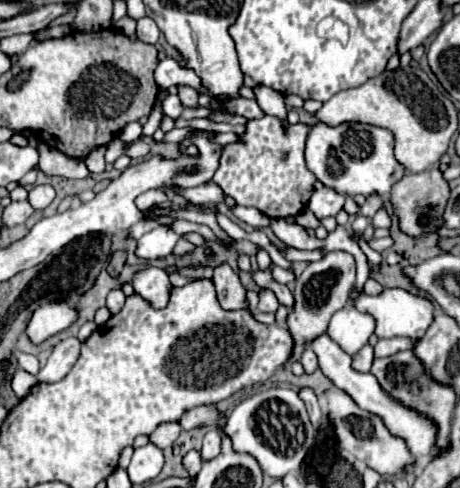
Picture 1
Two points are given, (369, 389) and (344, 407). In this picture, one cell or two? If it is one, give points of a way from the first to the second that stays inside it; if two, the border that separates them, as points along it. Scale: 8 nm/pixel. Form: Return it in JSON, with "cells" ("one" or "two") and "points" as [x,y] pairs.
{"cells":"two","points":[[335,388],[346,392],[362,410],[367,410],[370,414],[379,416],[392,436],[405,440],[406,448],[409,448],[410,454],[414,456]]}

